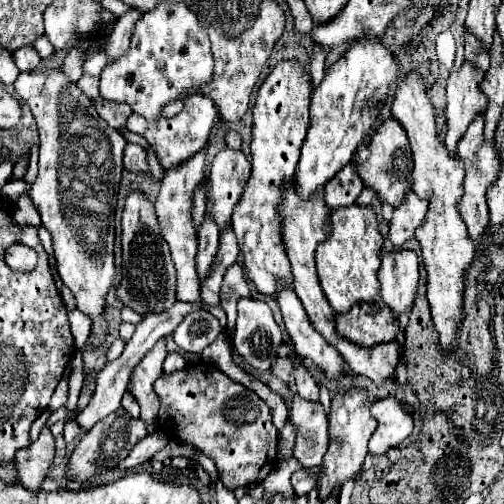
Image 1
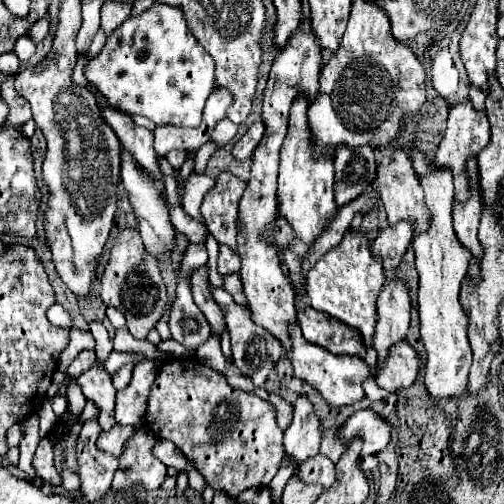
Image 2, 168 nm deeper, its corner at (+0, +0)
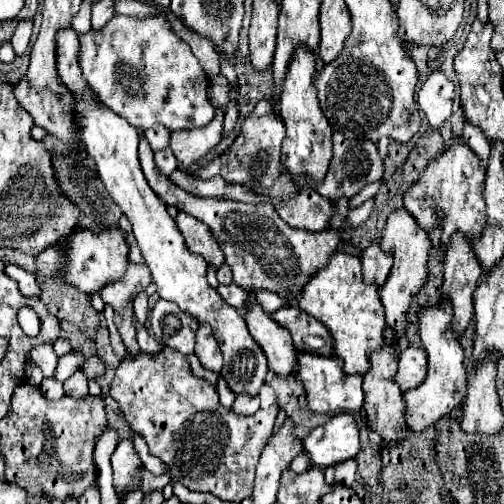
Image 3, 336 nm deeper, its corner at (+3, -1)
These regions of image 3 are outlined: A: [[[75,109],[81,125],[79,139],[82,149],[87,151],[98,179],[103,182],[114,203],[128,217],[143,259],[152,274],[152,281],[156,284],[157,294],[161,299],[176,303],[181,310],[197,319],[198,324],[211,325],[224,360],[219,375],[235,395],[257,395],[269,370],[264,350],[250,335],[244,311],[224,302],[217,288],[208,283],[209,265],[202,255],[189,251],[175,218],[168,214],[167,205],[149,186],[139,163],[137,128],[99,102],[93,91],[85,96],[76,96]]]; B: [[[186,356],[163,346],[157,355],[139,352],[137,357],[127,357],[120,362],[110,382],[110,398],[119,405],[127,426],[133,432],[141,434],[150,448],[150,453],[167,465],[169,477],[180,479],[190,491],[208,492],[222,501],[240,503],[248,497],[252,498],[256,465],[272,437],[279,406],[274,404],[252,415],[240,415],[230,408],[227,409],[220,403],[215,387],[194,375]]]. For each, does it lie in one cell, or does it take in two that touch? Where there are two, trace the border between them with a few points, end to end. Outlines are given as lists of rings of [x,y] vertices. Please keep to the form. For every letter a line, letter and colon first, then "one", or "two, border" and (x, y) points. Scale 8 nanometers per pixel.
A: one
B: one

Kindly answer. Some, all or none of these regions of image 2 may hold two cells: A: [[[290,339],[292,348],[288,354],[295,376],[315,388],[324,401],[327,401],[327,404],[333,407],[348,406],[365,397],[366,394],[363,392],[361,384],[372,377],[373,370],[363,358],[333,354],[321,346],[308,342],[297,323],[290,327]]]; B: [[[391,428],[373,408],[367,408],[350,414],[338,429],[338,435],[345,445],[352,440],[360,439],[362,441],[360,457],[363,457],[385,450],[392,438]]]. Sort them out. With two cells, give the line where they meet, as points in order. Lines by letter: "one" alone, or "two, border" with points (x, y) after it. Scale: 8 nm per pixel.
A: one
B: one

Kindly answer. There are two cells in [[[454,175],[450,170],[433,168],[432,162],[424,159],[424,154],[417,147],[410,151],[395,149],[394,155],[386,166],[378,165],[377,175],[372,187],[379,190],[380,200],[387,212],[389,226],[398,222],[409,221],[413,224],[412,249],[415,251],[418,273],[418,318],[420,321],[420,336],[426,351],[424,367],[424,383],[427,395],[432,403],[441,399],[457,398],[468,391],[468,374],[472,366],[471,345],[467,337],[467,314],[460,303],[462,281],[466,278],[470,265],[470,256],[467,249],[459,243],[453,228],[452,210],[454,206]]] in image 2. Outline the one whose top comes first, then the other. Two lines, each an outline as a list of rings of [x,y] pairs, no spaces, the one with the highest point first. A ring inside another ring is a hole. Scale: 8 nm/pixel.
[[[417,147],[409,151],[412,165],[424,191],[424,203],[430,213],[430,227],[417,235],[410,244],[415,251],[418,273],[418,318],[420,336],[426,351],[424,383],[432,403],[441,399],[457,398],[468,391],[468,374],[472,366],[471,345],[467,337],[467,314],[460,303],[462,281],[470,265],[467,249],[459,243],[453,228],[454,175],[450,170],[433,168]]]
[[[395,149],[389,164],[386,166],[378,165],[372,187],[380,192],[380,200],[387,212],[389,226],[395,226],[401,221],[409,221],[413,224],[413,237],[427,232],[428,227],[430,227],[430,213],[428,213],[427,205],[424,203],[423,187],[413,168],[409,151]]]

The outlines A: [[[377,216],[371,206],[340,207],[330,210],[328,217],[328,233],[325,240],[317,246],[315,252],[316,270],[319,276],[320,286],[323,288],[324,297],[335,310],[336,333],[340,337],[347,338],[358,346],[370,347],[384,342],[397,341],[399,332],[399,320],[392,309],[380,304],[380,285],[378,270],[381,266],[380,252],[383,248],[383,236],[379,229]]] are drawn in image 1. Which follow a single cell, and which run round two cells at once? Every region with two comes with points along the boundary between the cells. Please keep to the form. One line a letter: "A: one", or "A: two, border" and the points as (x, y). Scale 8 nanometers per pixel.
A: two, border (378, 302), (359, 301), (344, 313), (336, 314)

